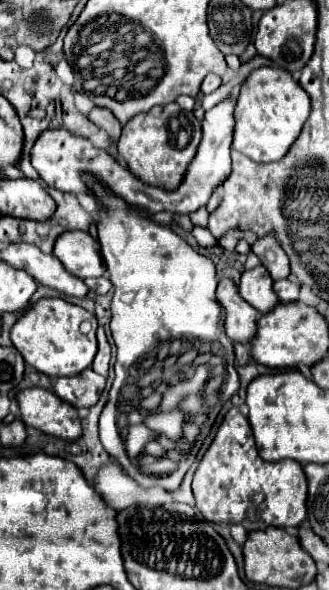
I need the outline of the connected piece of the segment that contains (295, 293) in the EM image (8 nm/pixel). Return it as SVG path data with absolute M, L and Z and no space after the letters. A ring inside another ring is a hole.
M289 278L277 280L273 284L273 290L277 292L277 296L279 296L281 302L295 302L299 298L299 284L293 282L293 280L289 280Z

